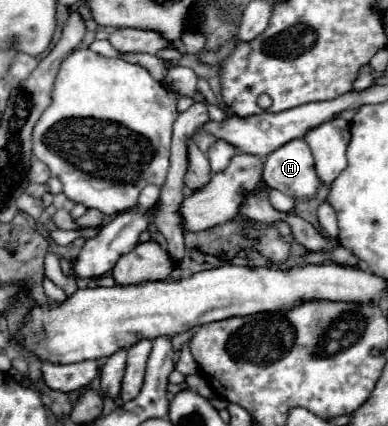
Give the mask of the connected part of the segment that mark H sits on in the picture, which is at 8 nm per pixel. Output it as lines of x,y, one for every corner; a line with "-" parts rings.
293,139
265,157
263,181
269,189
279,189
297,201
315,199
321,185
311,149
303,139

